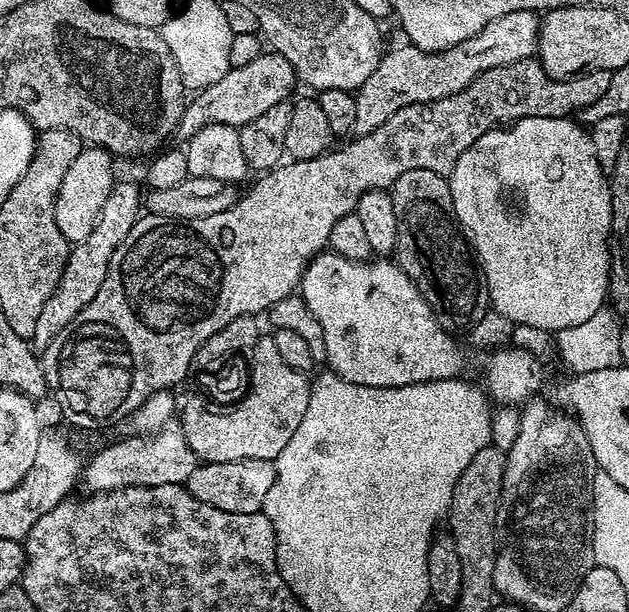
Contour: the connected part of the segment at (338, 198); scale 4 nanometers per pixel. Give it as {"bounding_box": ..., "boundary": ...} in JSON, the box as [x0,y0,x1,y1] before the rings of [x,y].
{"bounding_box":[40,58,610,428],"boundary":[[[537,58],[512,62],[508,66],[496,66],[496,70],[488,70],[480,74],[467,88],[448,98],[440,98],[431,104],[404,106],[404,110],[396,110],[396,114],[392,114],[392,118],[388,118],[384,126],[376,126],[376,130],[351,139],[346,142],[351,142],[351,144],[346,144],[343,148],[335,147],[323,156],[317,156],[311,160],[283,162],[277,168],[261,173],[257,177],[259,180],[247,192],[243,191],[231,208],[220,210],[220,214],[208,214],[208,218],[192,218],[191,220],[169,220],[167,216],[139,215],[132,230],[128,230],[128,238],[124,238],[124,242],[116,246],[116,254],[112,254],[112,262],[108,266],[104,286],[100,286],[96,298],[92,298],[92,302],[88,302],[88,306],[84,306],[84,310],[80,310],[80,314],[76,314],[76,318],[72,318],[72,322],[68,322],[68,326],[64,326],[64,330],[60,330],[60,334],[56,334],[56,338],[52,338],[52,342],[48,342],[48,346],[41,349],[40,363],[44,370],[49,395],[51,397],[54,395],[63,418],[78,428],[102,428],[105,424],[116,423],[117,420],[125,421],[144,401],[152,398],[152,394],[173,389],[175,387],[173,384],[178,384],[186,375],[191,375],[192,365],[198,351],[204,346],[204,342],[208,342],[212,334],[224,330],[228,322],[232,322],[232,318],[258,316],[265,313],[276,302],[291,295],[301,285],[302,276],[311,260],[329,245],[332,228],[336,226],[336,222],[340,222],[340,218],[351,215],[357,209],[364,193],[377,188],[383,190],[393,188],[396,178],[400,178],[400,174],[408,174],[408,170],[432,170],[436,174],[446,176],[456,166],[460,154],[464,154],[464,150],[468,150],[468,146],[472,146],[476,138],[480,138],[495,125],[509,126],[514,121],[524,118],[570,118],[575,114],[581,114],[584,109],[595,104],[608,91],[609,81],[610,73],[604,70],[585,72],[574,76],[571,80],[557,80],[546,73],[544,66]]]}

